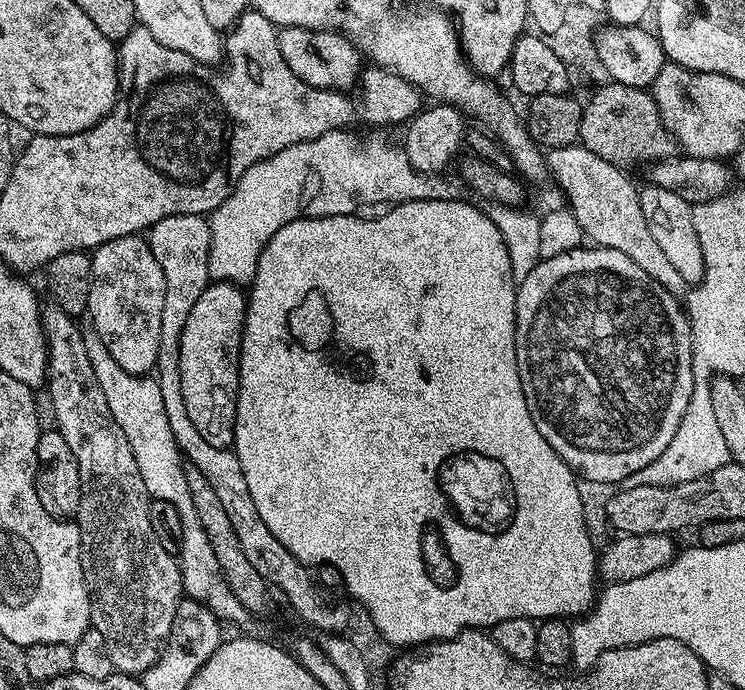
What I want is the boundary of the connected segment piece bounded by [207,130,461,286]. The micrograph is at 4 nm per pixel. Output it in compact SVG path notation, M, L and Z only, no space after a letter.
M348 130L327 132L313 140L298 142L294 146L286 146L286 150L278 150L278 154L250 166L250 170L246 170L246 174L242 174L242 178L234 186L230 198L226 198L226 202L222 202L222 206L215 208L207 217L210 226L210 270L208 274L213 281L239 284L241 286L251 285L254 274L258 270L258 258L262 254L262 250L266 250L266 242L270 242L270 238L274 238L274 234L278 234L278 230L282 230L282 226L286 226L286 222L300 220L303 216L351 216L361 210L368 210L364 208L370 207L371 204L391 206L393 204L403 204L406 200L454 200L461 195L461 185L455 179L453 179L454 181L447 180L447 175L444 174L414 170L414 166L410 166L410 158L405 154L403 147L396 145L395 148L394 145L383 144L380 140L359 140L358 137L351 136L350 133L351 131Z

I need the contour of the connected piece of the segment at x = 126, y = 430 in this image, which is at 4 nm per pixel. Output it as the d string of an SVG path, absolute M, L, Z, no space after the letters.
M95 330L85 331L84 341L86 354L90 354L90 362L98 378L98 386L102 386L102 394L106 394L106 406L110 406L114 422L118 422L122 434L126 434L126 442L130 442L130 450L134 450L134 462L138 462L142 486L146 486L153 501L161 500L169 504L173 508L171 511L182 522L178 563L185 593L193 600L206 602L209 610L221 621L226 616L232 616L232 612L240 612L242 602L236 604L238 598L232 596L230 586L218 566L218 558L214 558L214 546L210 546L210 538L206 538L206 530L202 530L198 510L194 510L194 498L190 495L190 486L186 483L184 473L186 461L166 419L166 405L162 403L162 390L158 382L151 375L132 376L122 370L122 366L110 358L110 350L106 350Z

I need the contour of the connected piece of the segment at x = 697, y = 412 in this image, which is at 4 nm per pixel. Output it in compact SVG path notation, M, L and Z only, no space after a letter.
M695 377L690 406L686 406L686 414L674 438L670 438L670 446L666 446L666 450L662 450L660 457L653 462L650 469L651 483L681 484L689 478L708 476L723 464L729 463L726 438L722 438L722 429L718 426L718 418L714 418L714 405L710 402L709 383L709 377Z

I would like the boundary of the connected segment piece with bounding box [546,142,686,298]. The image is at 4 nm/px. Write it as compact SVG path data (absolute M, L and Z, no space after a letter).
M579 142L547 149L546 159L551 179L556 179L561 190L568 195L567 207L572 209L574 218L578 218L578 226L582 226L585 237L593 245L626 254L630 262L646 270L646 274L670 290L672 296L680 298L685 295L686 285L682 274L678 274L678 269L666 258L654 234L650 234L650 226L646 226L646 218L642 215L637 185L632 185L631 178L624 173L627 171L621 165L598 158L598 154Z

